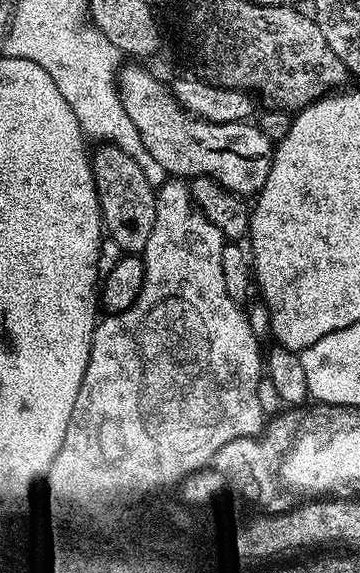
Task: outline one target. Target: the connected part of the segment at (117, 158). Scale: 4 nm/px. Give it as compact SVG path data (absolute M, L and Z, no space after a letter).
M101 143L91 153L91 179L96 184L99 215L103 229L108 232L109 241L119 245L125 255L136 256L145 251L148 239L152 236L157 208L157 191L152 187L143 169L134 157L128 156L123 149L110 143Z

